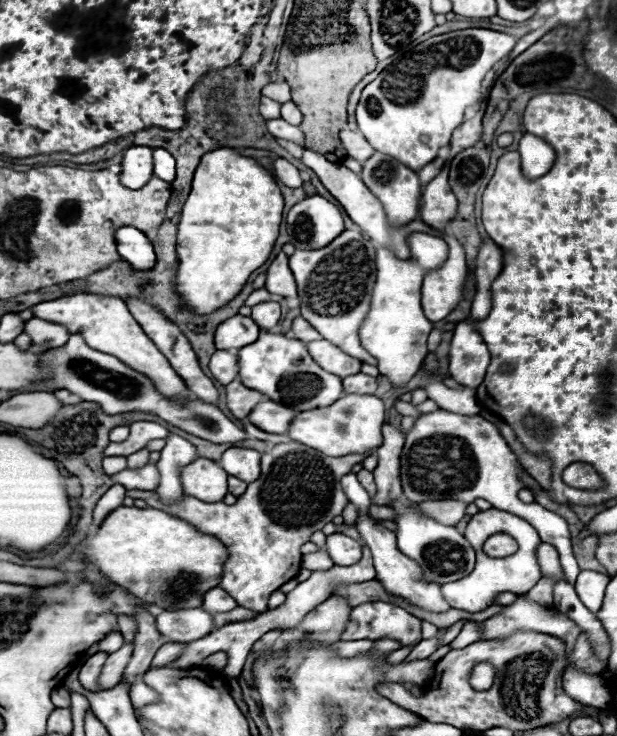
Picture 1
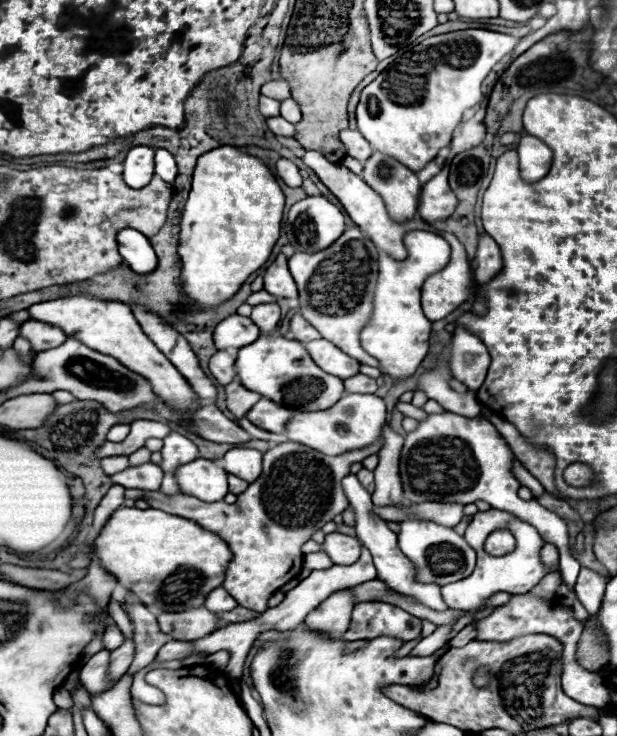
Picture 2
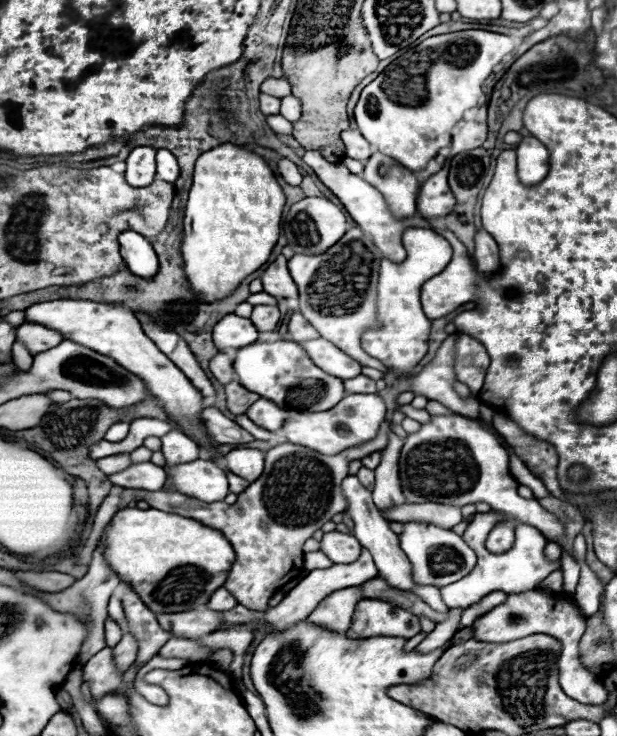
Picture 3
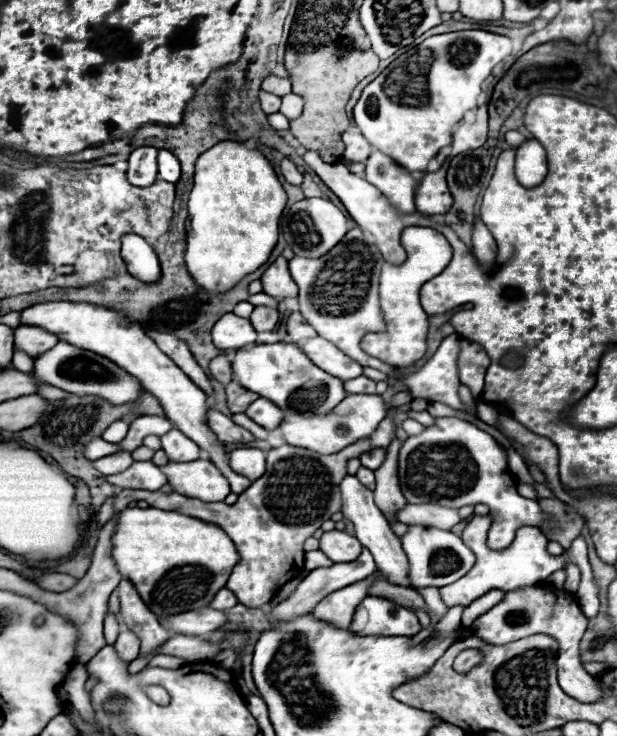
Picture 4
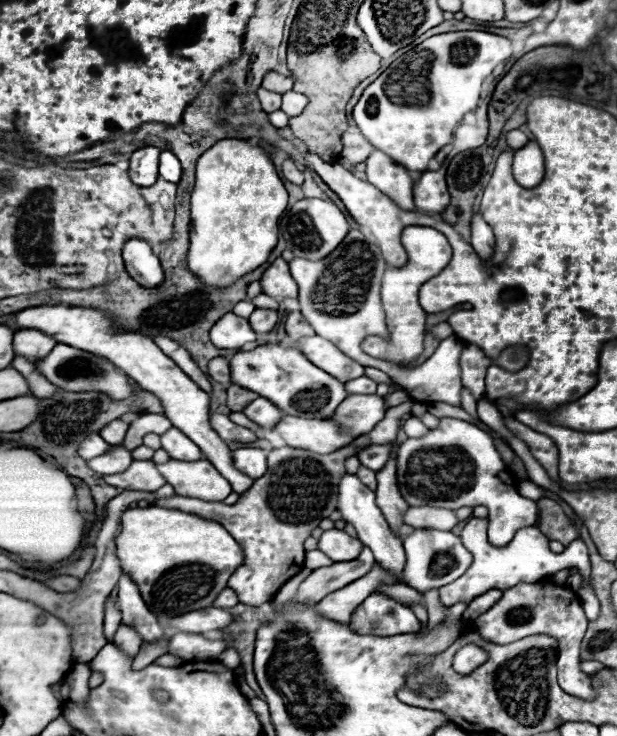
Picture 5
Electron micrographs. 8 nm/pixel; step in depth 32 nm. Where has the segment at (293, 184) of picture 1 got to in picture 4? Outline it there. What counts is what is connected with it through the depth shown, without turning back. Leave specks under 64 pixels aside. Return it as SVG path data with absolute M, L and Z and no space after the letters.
M284 158L282 164L280 164L280 170L282 170L282 176L284 176L290 184L294 184L294 186L300 186L300 184L302 184L304 176L298 172L298 168L296 168L296 164L294 164L292 160Z

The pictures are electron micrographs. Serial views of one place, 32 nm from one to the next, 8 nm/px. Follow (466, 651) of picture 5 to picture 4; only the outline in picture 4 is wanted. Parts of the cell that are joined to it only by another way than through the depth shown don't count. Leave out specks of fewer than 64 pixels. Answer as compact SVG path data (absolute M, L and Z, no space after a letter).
M466 648L466 650L462 650L462 652L456 656L453 668L459 673L464 673L474 668L474 666L476 666L478 662L482 662L482 660L484 660L482 652L478 652L478 650L474 650L474 648Z

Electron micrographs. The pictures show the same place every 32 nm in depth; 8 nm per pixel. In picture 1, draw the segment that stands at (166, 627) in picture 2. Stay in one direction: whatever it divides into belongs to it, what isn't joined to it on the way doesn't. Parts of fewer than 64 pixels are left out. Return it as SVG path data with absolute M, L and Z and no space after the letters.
M204 608L176 612L164 610L162 614L158 614L156 624L170 642L192 642L214 630L214 616Z

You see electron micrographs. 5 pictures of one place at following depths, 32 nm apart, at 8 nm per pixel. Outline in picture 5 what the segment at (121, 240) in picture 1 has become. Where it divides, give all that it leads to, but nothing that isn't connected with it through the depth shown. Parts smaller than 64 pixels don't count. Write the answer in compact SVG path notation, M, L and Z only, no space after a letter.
M128 240L122 250L122 256L126 272L144 288L158 288L164 282L160 260L152 254L150 244L146 244L144 240Z

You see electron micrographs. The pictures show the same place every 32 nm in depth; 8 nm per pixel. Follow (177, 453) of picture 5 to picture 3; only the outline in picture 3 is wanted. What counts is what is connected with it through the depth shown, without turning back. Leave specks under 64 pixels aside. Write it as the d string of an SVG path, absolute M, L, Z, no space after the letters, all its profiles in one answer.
M170 430L166 436L162 436L162 452L166 458L166 466L174 466L186 460L196 460L199 457L200 447L184 432Z

